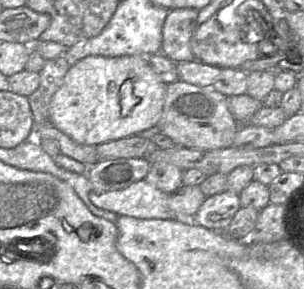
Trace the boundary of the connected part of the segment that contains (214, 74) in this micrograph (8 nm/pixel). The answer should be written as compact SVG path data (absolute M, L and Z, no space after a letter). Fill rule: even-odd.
M197 59L176 63L179 80L211 88L225 96L247 93L248 73L239 68L220 68L207 65Z

